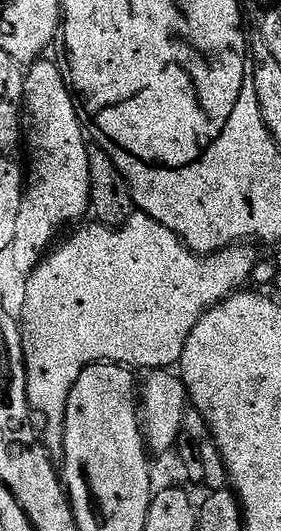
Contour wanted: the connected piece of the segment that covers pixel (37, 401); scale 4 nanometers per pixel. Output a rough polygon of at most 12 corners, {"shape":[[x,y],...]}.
{"shape":[[140,212],[28,275],[27,400],[65,449],[87,367],[176,367],[252,245],[194,254]]}

